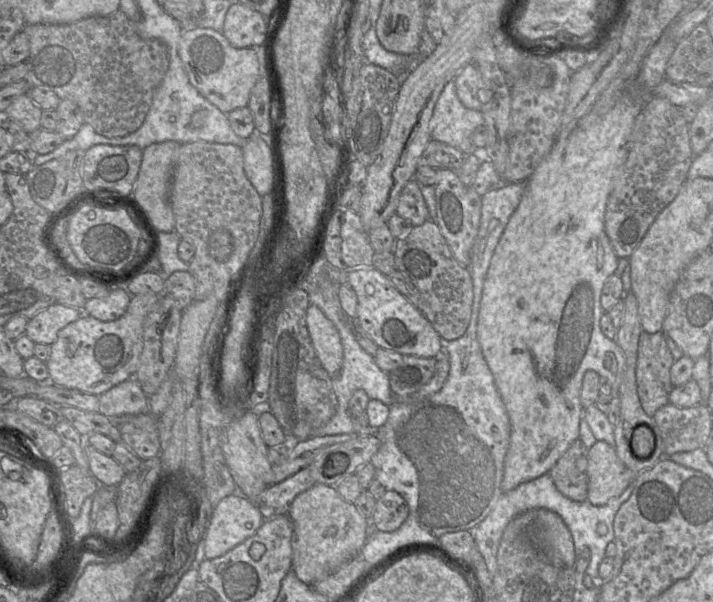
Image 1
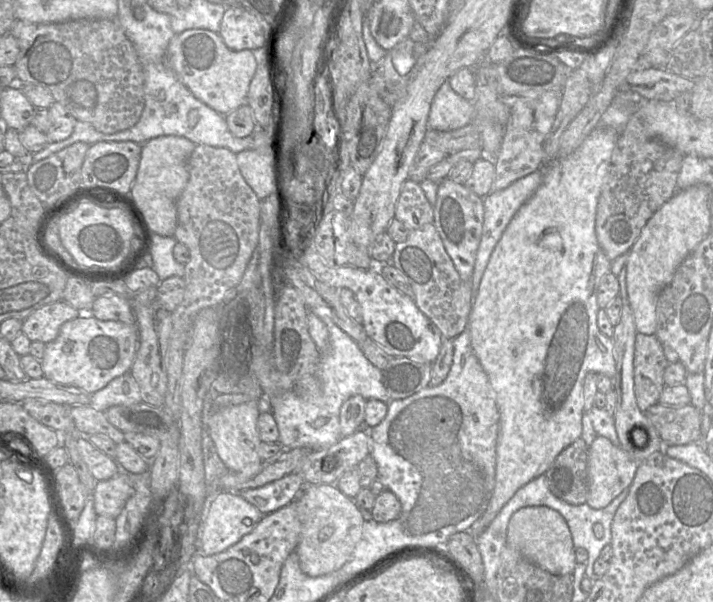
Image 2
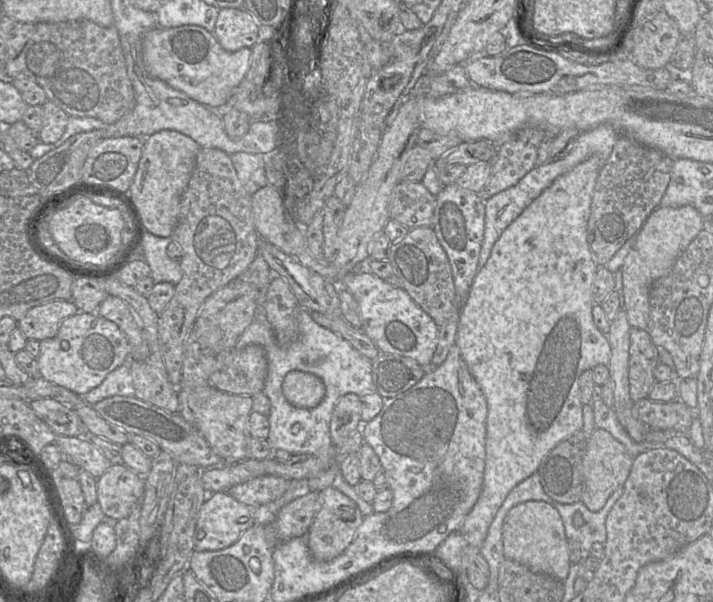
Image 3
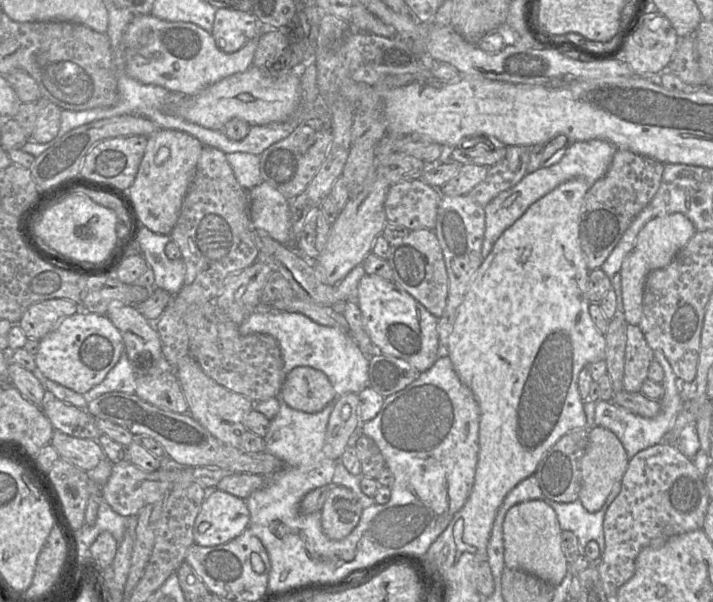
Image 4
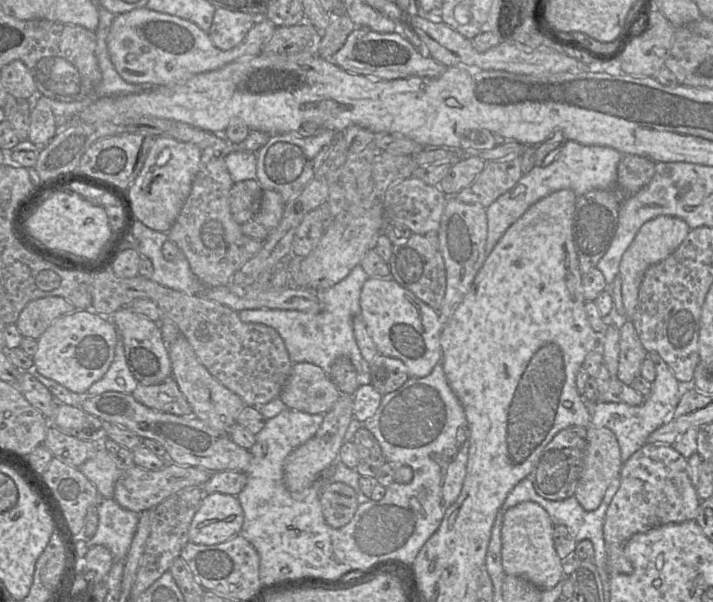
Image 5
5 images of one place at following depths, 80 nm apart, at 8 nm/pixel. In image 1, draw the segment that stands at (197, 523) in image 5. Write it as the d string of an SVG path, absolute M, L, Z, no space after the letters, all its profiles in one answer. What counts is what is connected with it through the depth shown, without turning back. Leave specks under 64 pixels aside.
M236 492L224 497L205 530L205 558L211 560L226 554L253 536L263 522L257 506L243 494Z

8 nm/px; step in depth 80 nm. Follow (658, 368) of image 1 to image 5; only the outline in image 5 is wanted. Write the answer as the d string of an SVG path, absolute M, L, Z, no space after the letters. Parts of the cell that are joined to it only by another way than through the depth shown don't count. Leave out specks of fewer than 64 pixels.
M631 320L618 322L620 333L620 351L617 378L630 386L633 380L640 376L641 365L648 357Z

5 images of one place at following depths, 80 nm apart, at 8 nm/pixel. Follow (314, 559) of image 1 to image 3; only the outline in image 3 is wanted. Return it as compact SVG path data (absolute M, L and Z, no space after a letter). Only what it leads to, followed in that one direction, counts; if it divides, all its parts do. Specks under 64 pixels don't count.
M333 486L323 489L319 494L321 494L321 509L309 527L307 544L316 561L328 562L341 555L351 544L364 516L354 501Z

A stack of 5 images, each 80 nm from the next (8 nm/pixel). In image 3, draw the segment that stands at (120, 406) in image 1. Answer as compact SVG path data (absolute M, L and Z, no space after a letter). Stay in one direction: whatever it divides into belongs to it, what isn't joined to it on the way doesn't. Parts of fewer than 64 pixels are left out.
M129 362L110 372L104 381L83 396L83 402L94 405L111 396L135 396L135 388L129 368Z

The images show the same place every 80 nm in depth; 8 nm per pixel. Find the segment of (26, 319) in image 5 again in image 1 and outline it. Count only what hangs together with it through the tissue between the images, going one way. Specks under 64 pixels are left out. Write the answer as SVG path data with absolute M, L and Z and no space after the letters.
M54 303L28 320L25 335L35 344L52 345L58 332L81 316L82 311L77 308Z

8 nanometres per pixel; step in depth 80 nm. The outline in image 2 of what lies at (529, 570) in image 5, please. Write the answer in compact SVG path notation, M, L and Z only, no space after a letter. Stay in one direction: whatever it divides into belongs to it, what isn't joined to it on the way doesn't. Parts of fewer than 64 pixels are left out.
M527 506L516 511L510 518L507 528L507 545L518 550L527 560L555 575L572 575L576 559L569 527L563 516L547 506Z

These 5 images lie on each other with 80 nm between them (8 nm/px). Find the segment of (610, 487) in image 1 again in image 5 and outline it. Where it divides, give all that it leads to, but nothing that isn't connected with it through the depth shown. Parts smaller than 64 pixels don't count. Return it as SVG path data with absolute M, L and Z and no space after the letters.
M592 425L586 430L587 447L574 496L584 510L594 511L600 506L611 482L615 478L619 478L623 462L621 461L620 448L616 436L611 430L608 428L596 428Z

